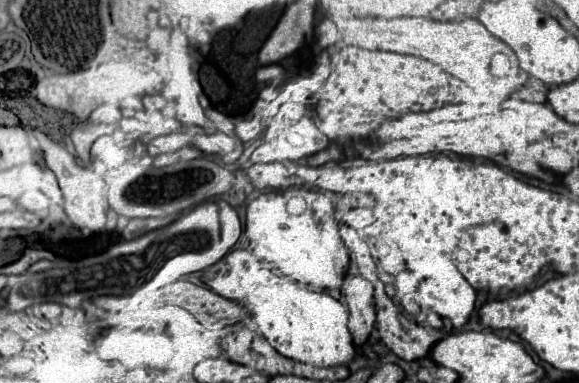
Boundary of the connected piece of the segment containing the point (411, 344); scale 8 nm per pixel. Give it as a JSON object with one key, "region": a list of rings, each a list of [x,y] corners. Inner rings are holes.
{"region":[[[384,292],[374,294],[374,306],[376,306],[378,332],[382,342],[402,360],[410,362],[426,358],[432,344],[450,332],[450,326],[444,326],[444,330],[434,330],[434,328],[428,330],[408,320],[398,310],[398,306],[394,306],[392,300],[386,298]]]}

